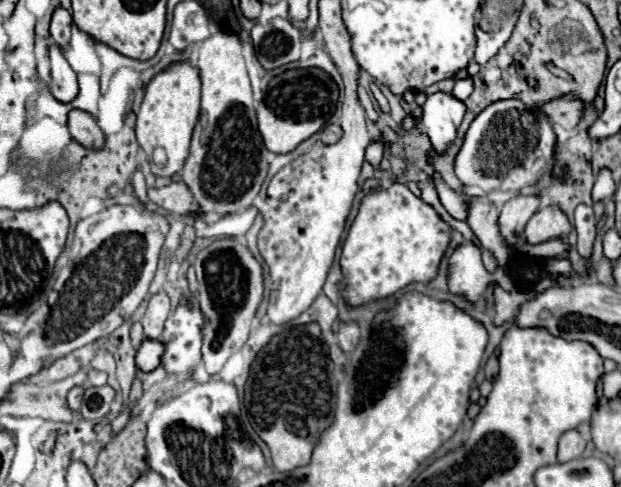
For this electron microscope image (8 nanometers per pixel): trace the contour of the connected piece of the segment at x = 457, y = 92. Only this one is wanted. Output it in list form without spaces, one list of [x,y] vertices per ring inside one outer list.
[[[464,78],[464,80],[458,80],[454,84],[454,90],[452,90],[452,98],[460,98],[460,102],[464,102],[470,94],[472,94],[472,78]]]

